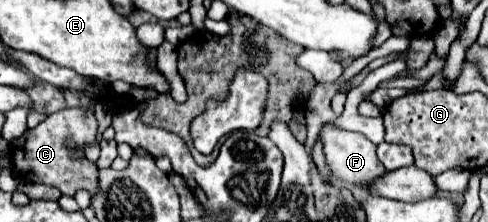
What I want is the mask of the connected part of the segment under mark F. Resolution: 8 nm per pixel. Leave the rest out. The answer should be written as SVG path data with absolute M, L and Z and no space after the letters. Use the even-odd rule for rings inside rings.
M324 123L320 129L320 141L322 141L322 151L332 175L344 183L364 189L368 183L372 183L372 179L386 173L386 169L382 169L382 163L376 157L376 145L368 141L362 133L340 129L334 123Z

